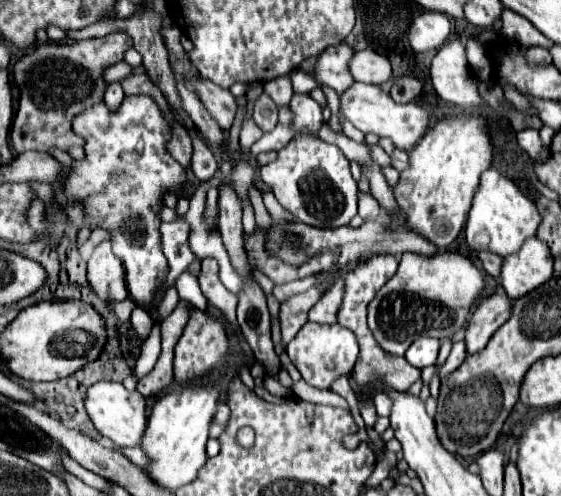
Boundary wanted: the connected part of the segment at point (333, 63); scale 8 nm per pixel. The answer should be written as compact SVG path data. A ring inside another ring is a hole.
M345 42L331 46L319 54L319 62L315 68L315 80L317 84L327 84L339 94L343 94L347 88L353 86L355 78L351 78L349 62L353 58L355 50L347 46Z

